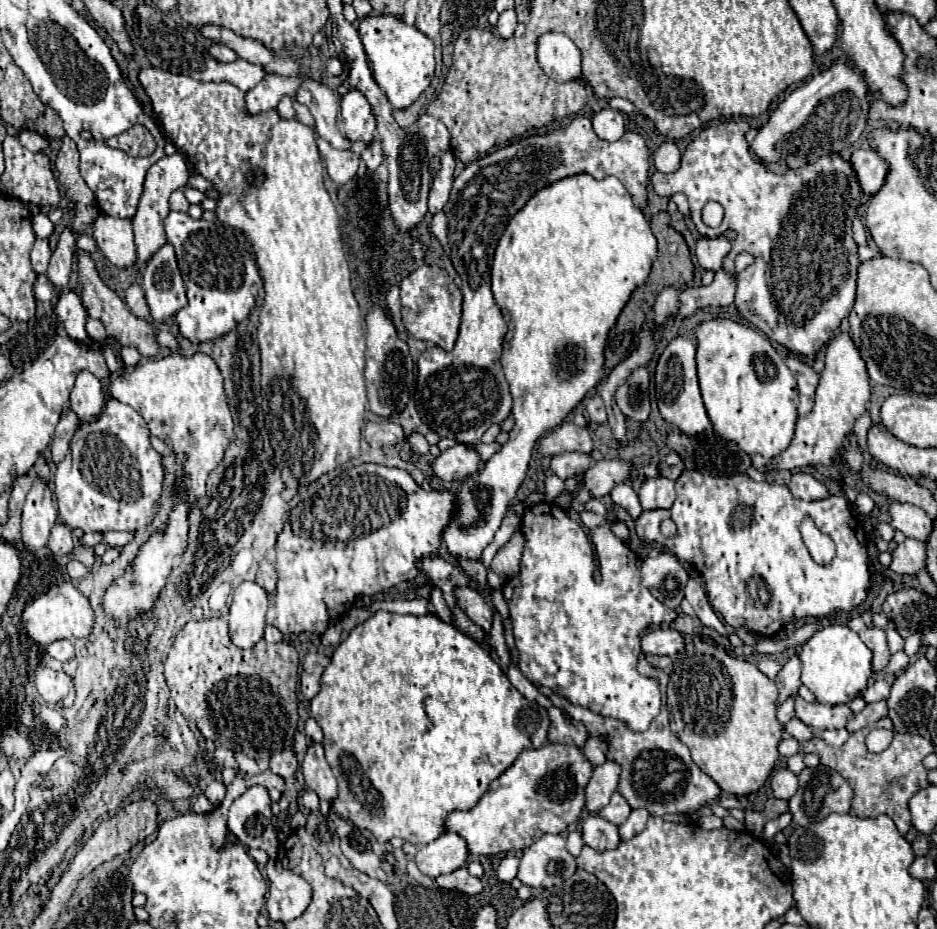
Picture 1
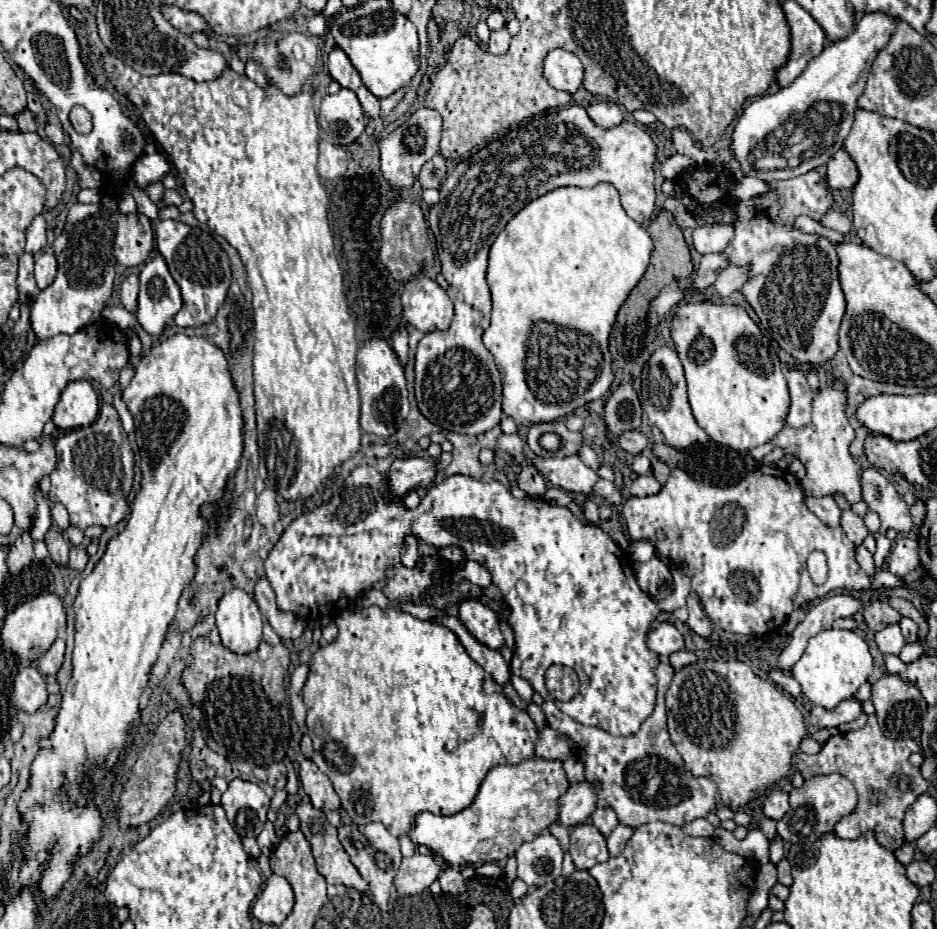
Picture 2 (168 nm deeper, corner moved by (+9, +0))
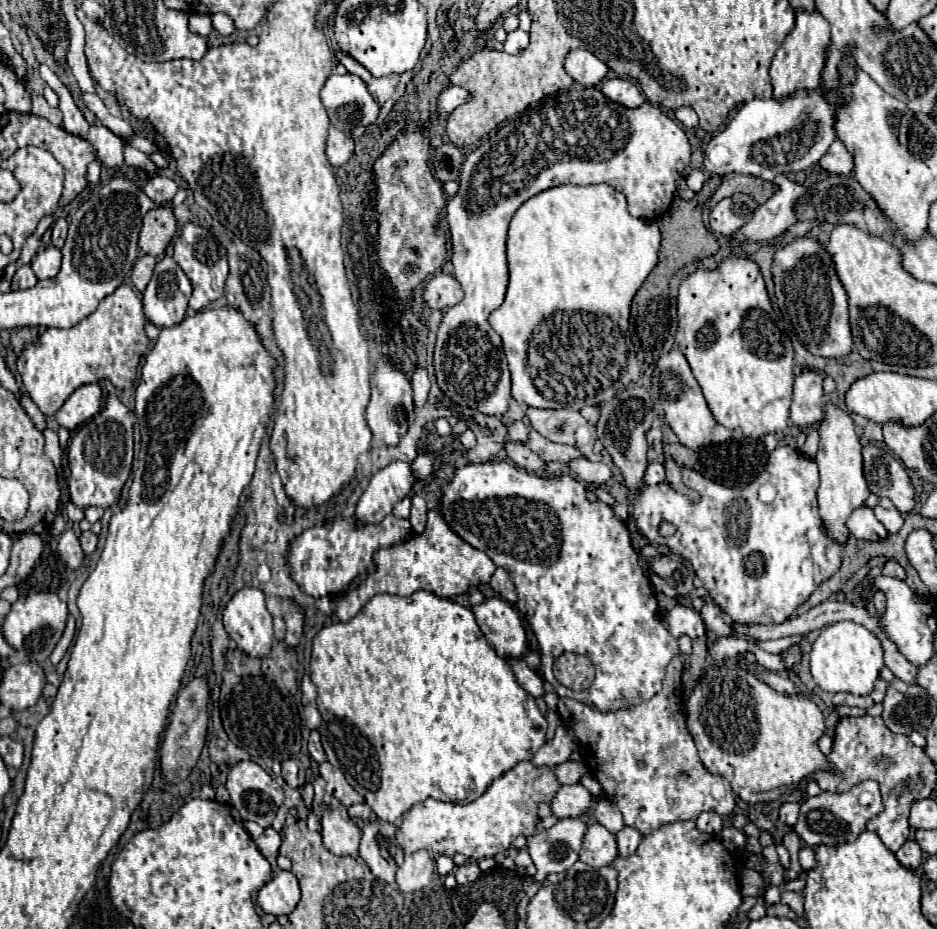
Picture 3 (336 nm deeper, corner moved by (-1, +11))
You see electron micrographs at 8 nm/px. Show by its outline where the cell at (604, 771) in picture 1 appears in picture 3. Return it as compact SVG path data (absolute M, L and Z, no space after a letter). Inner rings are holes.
M578 783L578 785L562 785L554 795L550 807L558 819L564 819L564 817L582 817L588 811L590 803L592 803L590 791L582 783Z

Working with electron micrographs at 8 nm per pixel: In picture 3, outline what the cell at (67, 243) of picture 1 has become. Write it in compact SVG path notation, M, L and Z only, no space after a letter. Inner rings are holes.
M48 245L46 249L38 251L38 255L34 257L32 269L38 279L50 279L58 275L60 263L62 263L62 251L54 245Z

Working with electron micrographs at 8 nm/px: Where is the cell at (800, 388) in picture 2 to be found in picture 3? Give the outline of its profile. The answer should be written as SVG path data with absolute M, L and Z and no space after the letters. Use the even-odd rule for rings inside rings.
M804 369L800 375L796 375L790 419L798 427L812 427L820 423L824 417L822 405L824 405L822 373Z

